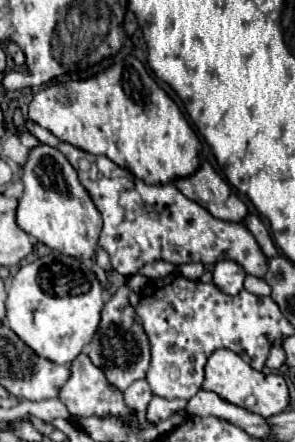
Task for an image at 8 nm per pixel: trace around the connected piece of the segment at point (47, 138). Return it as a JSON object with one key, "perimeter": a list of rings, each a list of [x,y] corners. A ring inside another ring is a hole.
{"perimeter":[[[28,122],[26,124],[28,126],[28,130],[42,142],[42,144],[46,144],[46,146],[52,146],[52,148],[56,148],[58,144],[60,144],[60,140],[52,134],[52,132],[48,132],[48,130],[42,130],[38,124],[34,124],[34,122]]]}

